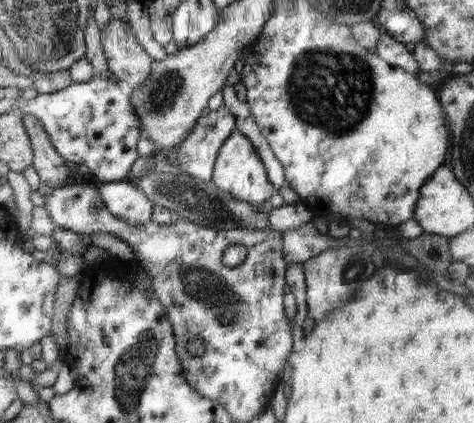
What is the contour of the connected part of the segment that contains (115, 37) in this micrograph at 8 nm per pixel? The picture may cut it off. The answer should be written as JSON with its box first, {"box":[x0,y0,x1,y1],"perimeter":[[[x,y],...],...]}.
{"box":[101,18,154,89],"perimeter":[[[112,18],[101,35],[102,49],[112,77],[130,83],[133,89],[144,85],[152,72],[154,59],[138,43],[131,25]]]}

